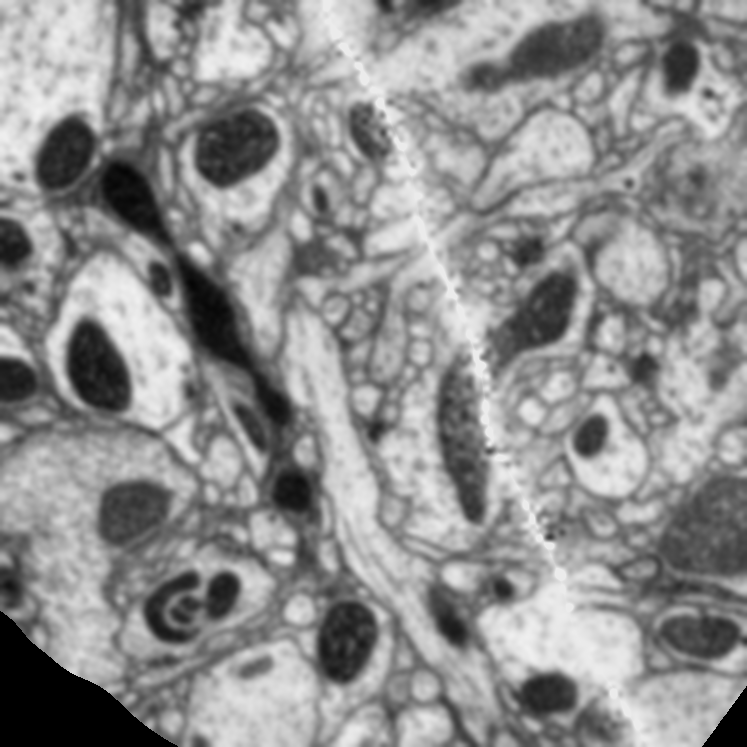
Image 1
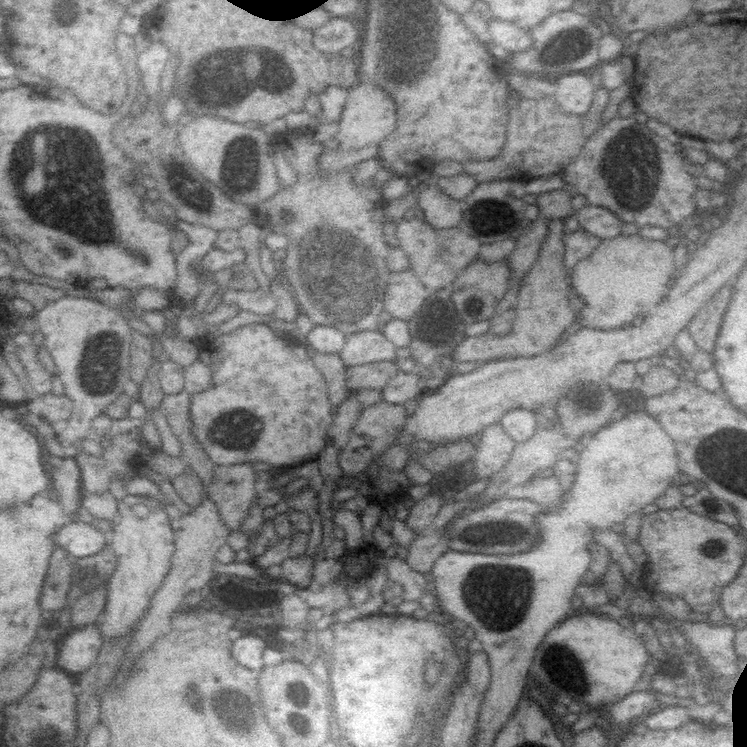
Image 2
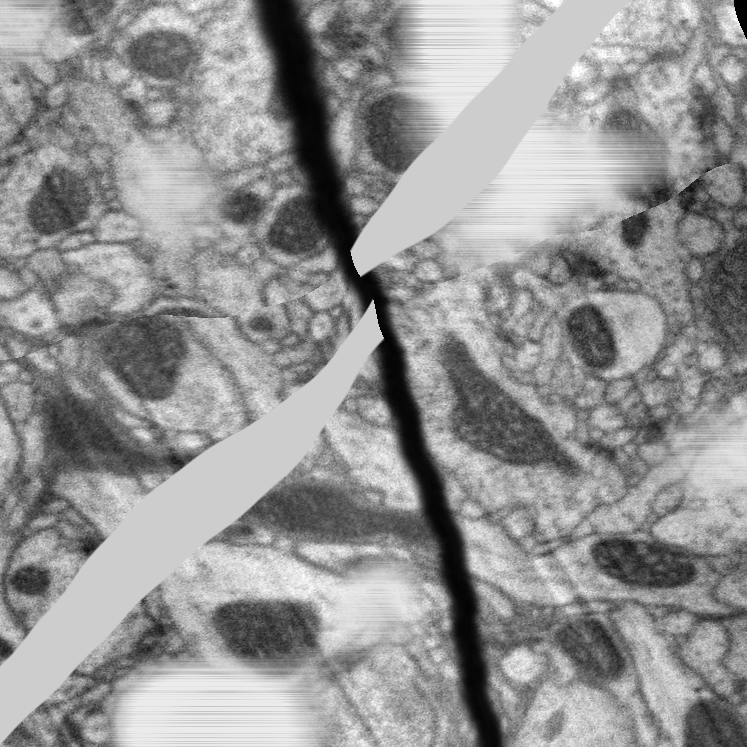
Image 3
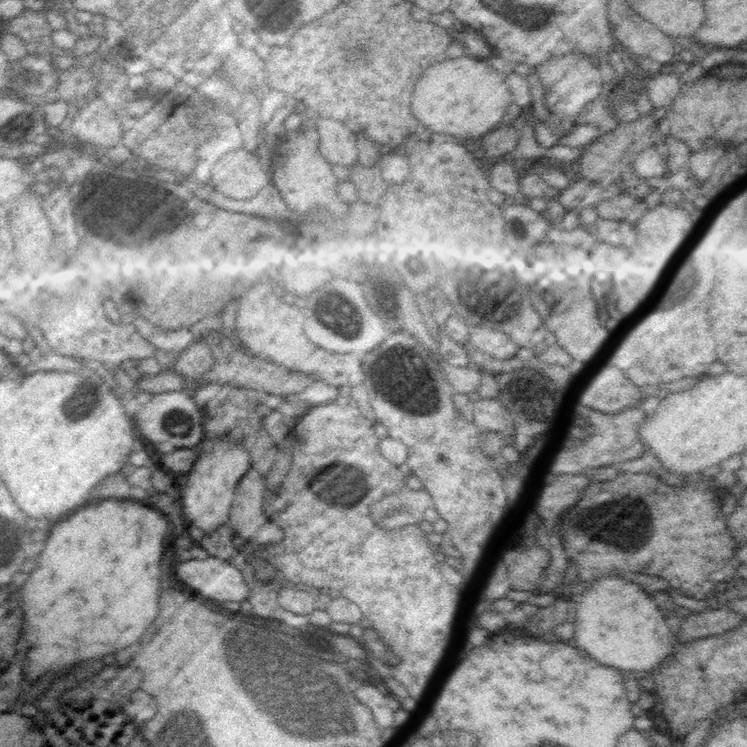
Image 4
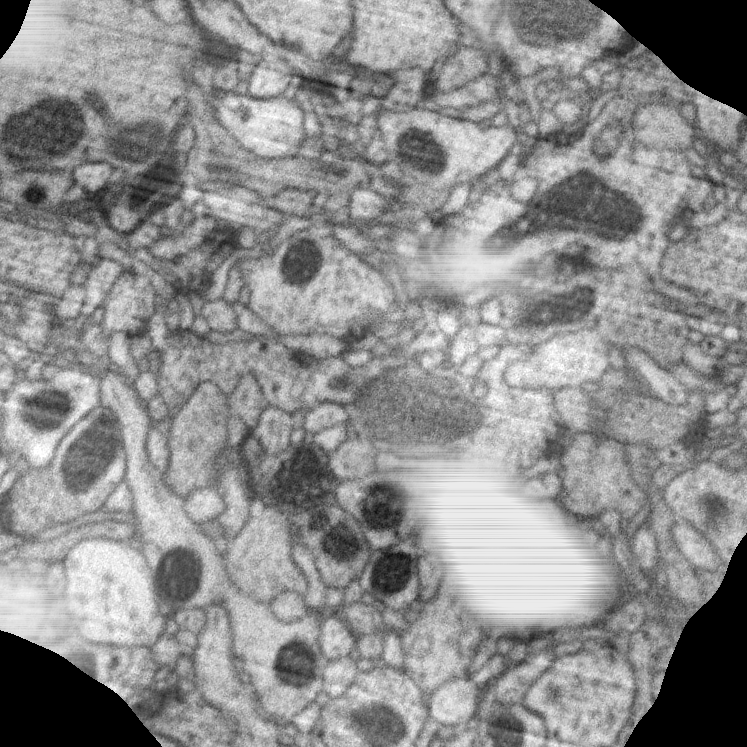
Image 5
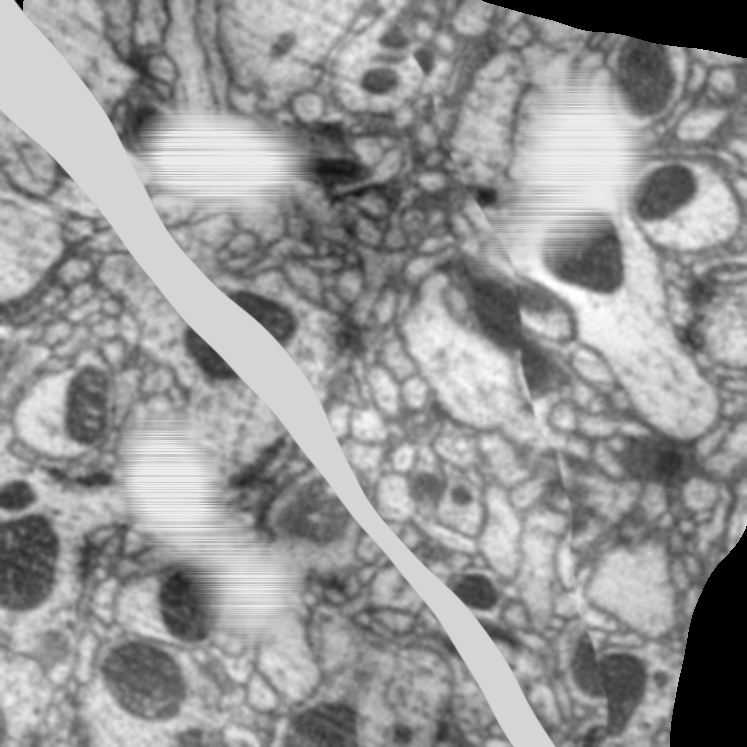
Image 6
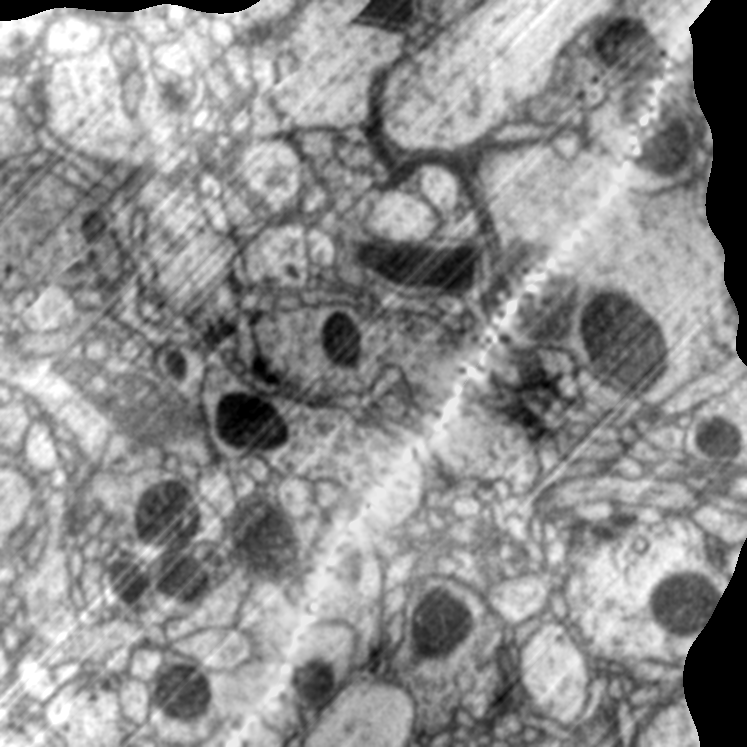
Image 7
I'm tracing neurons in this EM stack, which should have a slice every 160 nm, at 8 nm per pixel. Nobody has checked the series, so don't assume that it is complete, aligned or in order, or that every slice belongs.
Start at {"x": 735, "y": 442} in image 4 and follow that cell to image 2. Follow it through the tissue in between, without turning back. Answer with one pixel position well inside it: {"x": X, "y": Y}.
{"x": 512, "y": 601}

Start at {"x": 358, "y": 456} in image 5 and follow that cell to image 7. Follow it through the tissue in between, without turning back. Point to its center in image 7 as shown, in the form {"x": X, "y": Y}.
{"x": 214, "y": 486}

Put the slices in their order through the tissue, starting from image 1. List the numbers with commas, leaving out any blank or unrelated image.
1, 3, 6, 2, 5, 7, 4

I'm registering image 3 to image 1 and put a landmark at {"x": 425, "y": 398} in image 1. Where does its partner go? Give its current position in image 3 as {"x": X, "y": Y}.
{"x": 459, "y": 434}

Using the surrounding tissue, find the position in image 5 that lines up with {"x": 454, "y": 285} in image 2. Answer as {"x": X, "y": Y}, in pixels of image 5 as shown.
{"x": 341, "y": 508}

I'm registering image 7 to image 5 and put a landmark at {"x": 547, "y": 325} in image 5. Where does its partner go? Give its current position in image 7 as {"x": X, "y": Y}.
{"x": 89, "y": 287}

